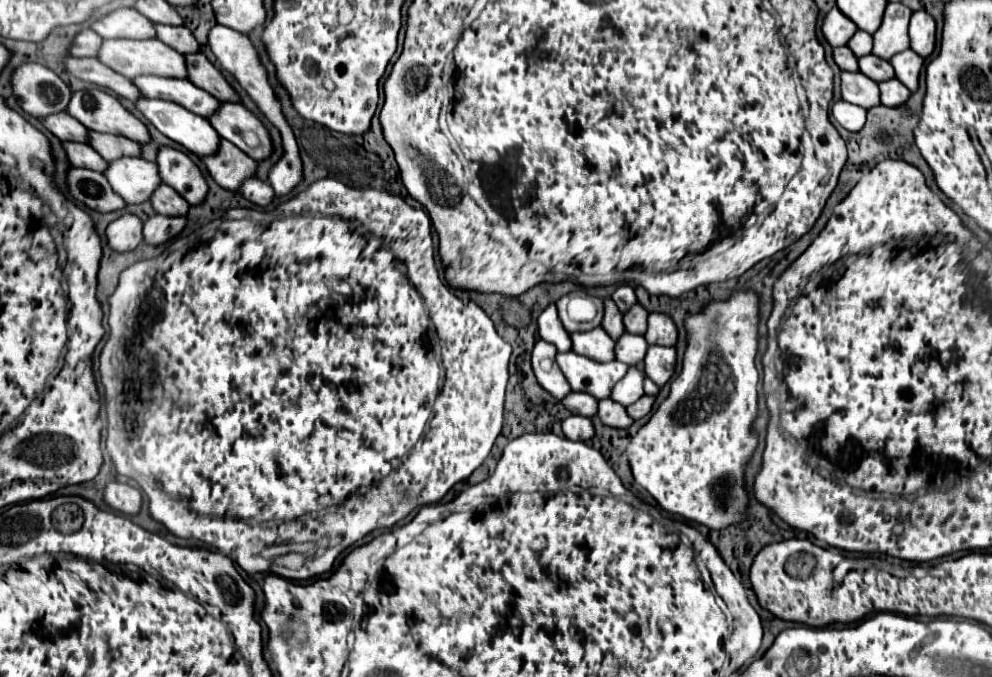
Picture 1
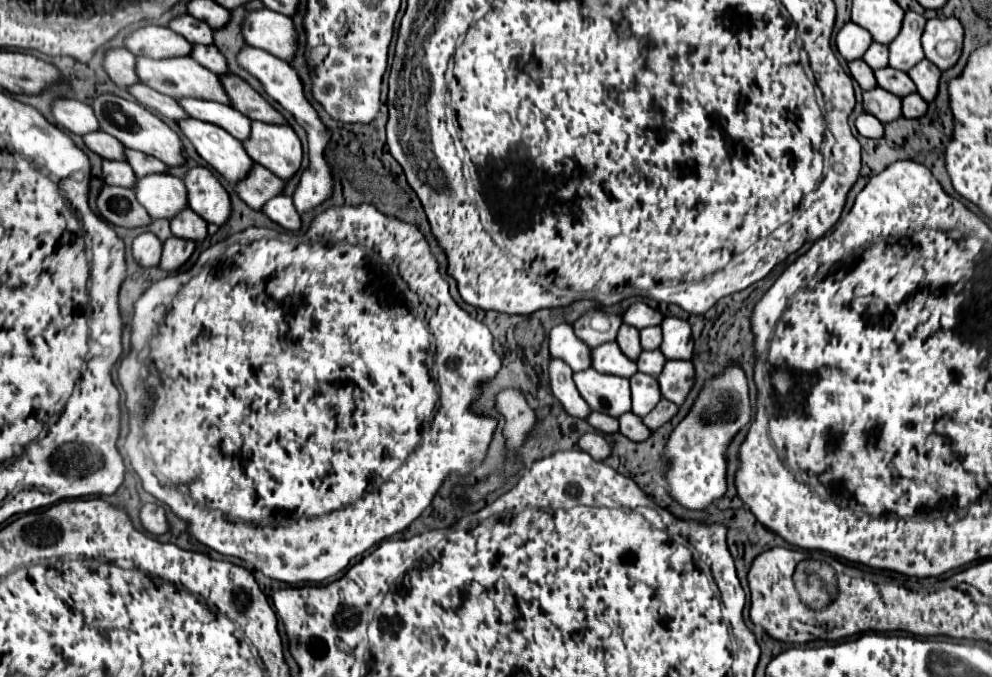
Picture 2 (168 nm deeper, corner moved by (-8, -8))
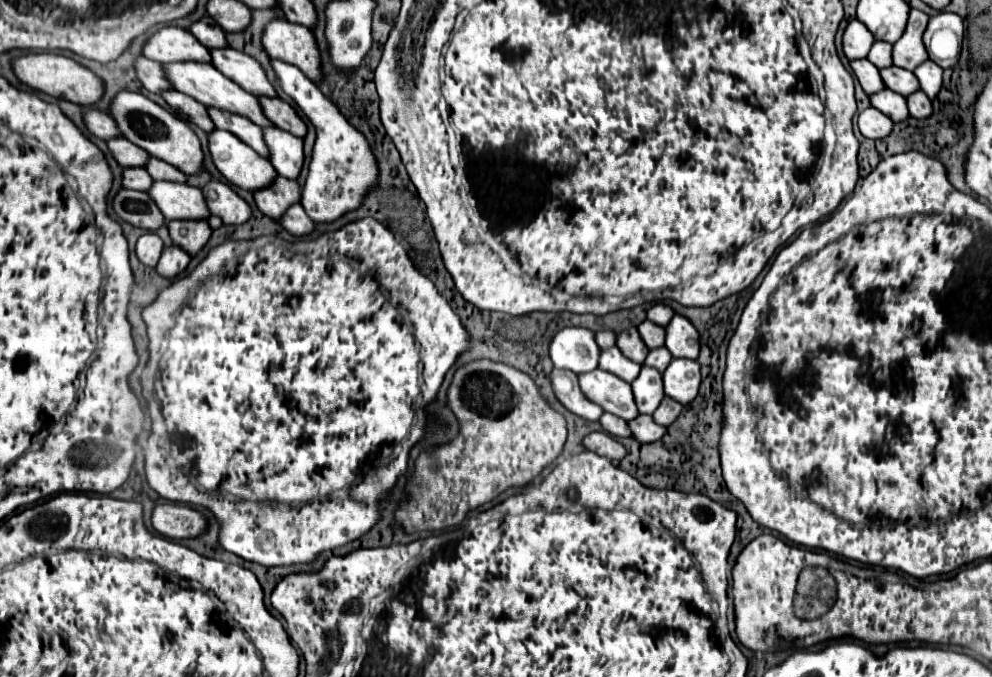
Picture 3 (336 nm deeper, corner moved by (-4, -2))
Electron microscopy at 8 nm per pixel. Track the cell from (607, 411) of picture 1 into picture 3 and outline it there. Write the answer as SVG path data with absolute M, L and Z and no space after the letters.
M638 415L638 417L632 419L628 425L630 425L634 437L636 437L640 443L654 443L654 441L662 439L664 433L666 433L666 427L654 423L652 415Z

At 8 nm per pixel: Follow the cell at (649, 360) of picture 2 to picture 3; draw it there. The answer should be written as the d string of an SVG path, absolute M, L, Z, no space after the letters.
M660 347L660 349L654 349L654 351L650 351L650 353L648 353L648 357L646 357L646 363L644 363L644 365L656 367L660 373L664 373L664 371L666 371L666 367L670 365L670 361L672 361L670 351L668 351L666 347Z

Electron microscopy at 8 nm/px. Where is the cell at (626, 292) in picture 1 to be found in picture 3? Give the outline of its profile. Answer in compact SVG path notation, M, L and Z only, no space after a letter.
M656 303L656 305L648 311L648 319L650 319L652 323L658 323L660 327L666 327L672 317L674 317L674 311L672 311L668 305L664 305L664 303Z

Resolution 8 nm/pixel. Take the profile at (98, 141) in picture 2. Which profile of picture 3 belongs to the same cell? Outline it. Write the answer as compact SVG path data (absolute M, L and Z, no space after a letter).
M118 137L118 139L110 139L108 141L108 147L114 155L114 159L122 165L122 167L146 167L150 155L140 149L138 145L130 143L128 139L124 137Z

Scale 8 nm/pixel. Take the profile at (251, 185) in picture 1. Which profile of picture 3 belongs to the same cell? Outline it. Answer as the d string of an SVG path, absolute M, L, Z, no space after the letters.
M300 203L292 205L292 207L286 211L286 215L280 219L280 223L282 223L282 227L284 227L290 235L294 235L294 237L310 235L310 233L314 231L314 227L316 227L314 221L306 215L306 211L302 209Z

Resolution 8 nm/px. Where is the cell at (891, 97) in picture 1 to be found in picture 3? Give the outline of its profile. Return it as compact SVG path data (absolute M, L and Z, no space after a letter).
M916 91L908 95L908 109L914 119L926 119L932 113L932 101L926 97L926 93Z

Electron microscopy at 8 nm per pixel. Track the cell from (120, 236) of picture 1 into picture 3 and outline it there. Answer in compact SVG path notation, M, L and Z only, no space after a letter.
M144 233L138 243L136 243L136 255L140 259L140 263L148 265L148 267L156 267L160 255L162 255L162 239L156 233Z

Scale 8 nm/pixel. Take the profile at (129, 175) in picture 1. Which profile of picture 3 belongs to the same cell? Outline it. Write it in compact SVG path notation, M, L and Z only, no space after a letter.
M156 181L148 191L156 201L166 221L172 219L208 219L210 209L206 209L206 199L198 187L188 183L172 183L172 181Z

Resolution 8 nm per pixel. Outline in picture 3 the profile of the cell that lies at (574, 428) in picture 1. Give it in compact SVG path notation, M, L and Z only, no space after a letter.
M602 431L590 433L590 435L584 439L584 447L586 447L588 451L594 451L594 453L598 453L598 455L602 455L602 457L612 459L612 461L620 461L620 459L626 455L624 445L622 445L616 437L608 435L608 433L602 433Z

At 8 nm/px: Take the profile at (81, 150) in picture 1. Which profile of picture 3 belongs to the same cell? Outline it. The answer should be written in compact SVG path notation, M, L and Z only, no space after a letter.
M130 167L124 169L124 187L126 189L136 189L136 191L150 191L150 185L154 179L148 175L144 167Z

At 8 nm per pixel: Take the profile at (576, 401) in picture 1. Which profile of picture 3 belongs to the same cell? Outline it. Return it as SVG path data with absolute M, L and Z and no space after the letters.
M604 413L604 415L600 417L600 425L604 427L604 431L608 431L608 433L614 435L614 437L632 437L628 423L626 423L624 419L612 415L612 413Z

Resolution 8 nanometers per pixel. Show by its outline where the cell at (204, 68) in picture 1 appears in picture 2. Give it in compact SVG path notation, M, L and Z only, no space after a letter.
M222 75L220 83L230 99L230 107L246 115L248 119L258 119L264 123L286 123L284 117L272 109L262 95L258 95L246 81L236 75Z

